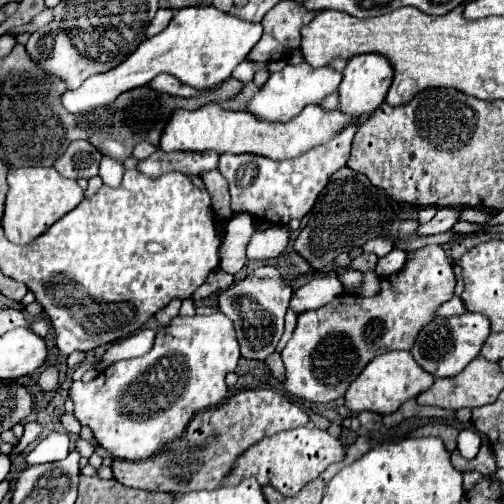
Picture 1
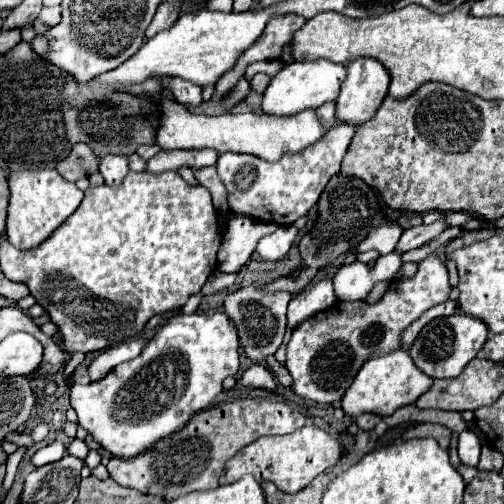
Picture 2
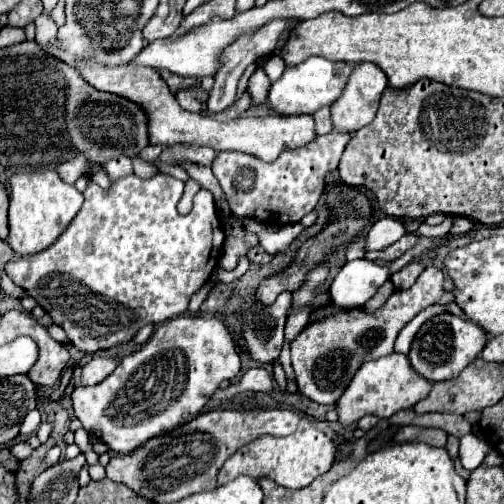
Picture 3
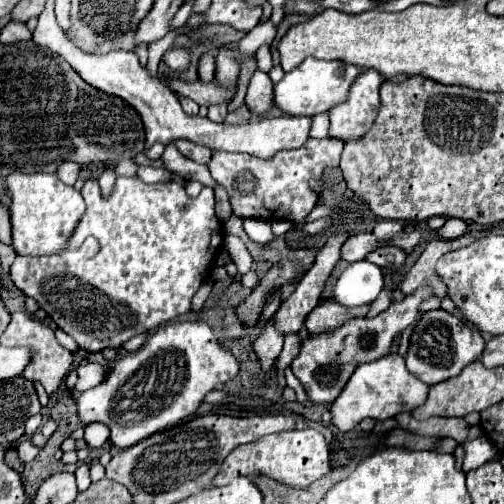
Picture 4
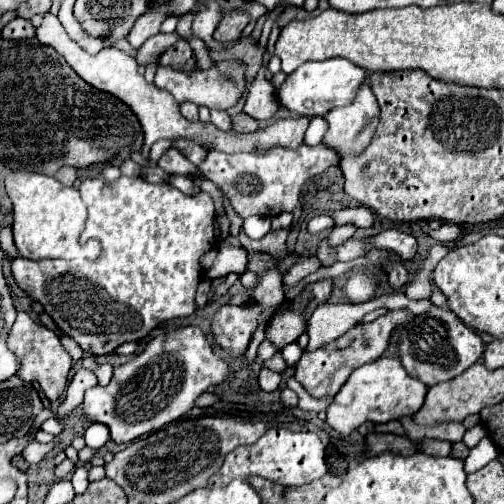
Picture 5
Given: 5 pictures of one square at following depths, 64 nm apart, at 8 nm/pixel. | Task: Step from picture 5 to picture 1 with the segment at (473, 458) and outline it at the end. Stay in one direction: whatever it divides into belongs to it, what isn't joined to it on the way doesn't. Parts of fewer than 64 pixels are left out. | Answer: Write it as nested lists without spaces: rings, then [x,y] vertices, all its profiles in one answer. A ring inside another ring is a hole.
[[[462,430],[458,436],[458,450],[464,458],[474,458],[480,450],[480,436],[472,430]]]

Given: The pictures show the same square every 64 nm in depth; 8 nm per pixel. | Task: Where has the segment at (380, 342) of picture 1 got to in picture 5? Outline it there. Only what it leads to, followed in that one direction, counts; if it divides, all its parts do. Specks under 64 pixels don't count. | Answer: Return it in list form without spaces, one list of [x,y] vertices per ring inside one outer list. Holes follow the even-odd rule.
[[[408,308],[388,310],[384,316],[376,318],[374,322],[356,324],[348,332],[344,332],[340,338],[320,346],[312,352],[304,350],[302,358],[296,364],[294,378],[306,388],[306,392],[310,396],[314,396],[314,398],[334,398],[338,394],[338,390],[344,386],[344,382],[348,380],[348,376],[352,374],[352,370],[380,358],[384,354],[384,350],[388,348],[392,332],[400,326],[406,326],[410,320],[412,320],[412,314],[408,312]]]

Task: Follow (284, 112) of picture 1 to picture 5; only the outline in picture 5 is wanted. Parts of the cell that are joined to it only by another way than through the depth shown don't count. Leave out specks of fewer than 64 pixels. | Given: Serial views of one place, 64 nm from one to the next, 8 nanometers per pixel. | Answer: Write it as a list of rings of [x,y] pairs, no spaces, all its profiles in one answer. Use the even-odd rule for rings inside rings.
[[[330,58],[322,62],[306,62],[300,68],[296,68],[278,88],[278,102],[280,106],[288,108],[290,112],[296,112],[300,116],[324,116],[336,106],[350,104],[356,96],[356,88],[364,80],[366,70],[344,60],[344,58]]]

